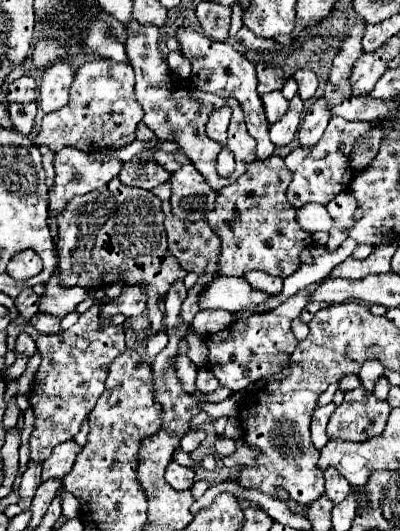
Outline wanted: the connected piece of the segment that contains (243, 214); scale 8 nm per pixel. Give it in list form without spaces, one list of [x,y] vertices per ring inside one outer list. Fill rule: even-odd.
[[[273,154],[265,160],[255,160],[241,178],[217,192],[217,206],[213,212],[209,212],[207,222],[213,232],[221,236],[223,244],[219,274],[243,276],[249,270],[263,270],[267,274],[285,278],[301,266],[301,252],[315,244],[313,236],[297,224],[297,210],[285,198],[293,172],[289,172],[283,160],[281,164],[275,160],[281,158]]]

